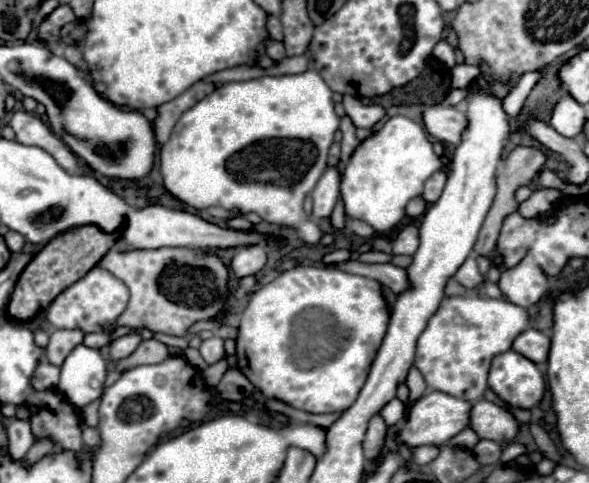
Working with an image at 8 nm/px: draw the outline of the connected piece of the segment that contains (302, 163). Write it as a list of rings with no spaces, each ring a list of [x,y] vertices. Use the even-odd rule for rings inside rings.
[[[312,68],[306,70],[306,72],[302,72],[302,74],[296,74],[296,76],[262,76],[262,78],[246,80],[246,82],[228,82],[228,84],[222,84],[218,90],[214,90],[212,94],[208,94],[206,98],[202,98],[196,106],[192,106],[190,110],[186,110],[180,116],[180,120],[176,122],[176,126],[172,130],[170,140],[160,148],[160,172],[162,172],[162,178],[164,178],[164,186],[178,200],[182,200],[184,204],[188,204],[188,206],[192,206],[196,210],[204,210],[204,208],[210,208],[210,206],[220,206],[220,208],[226,208],[226,210],[238,212],[238,214],[256,212],[266,222],[280,224],[280,226],[288,226],[288,228],[296,230],[302,242],[306,242],[306,244],[320,244],[322,230],[312,220],[312,216],[304,212],[302,204],[304,204],[306,194],[316,186],[316,182],[320,180],[320,176],[326,170],[328,150],[330,150],[330,146],[334,142],[334,134],[336,134],[338,126],[340,126],[340,118],[334,112],[332,90],[320,78],[320,74],[316,74],[316,70],[312,70]]]

